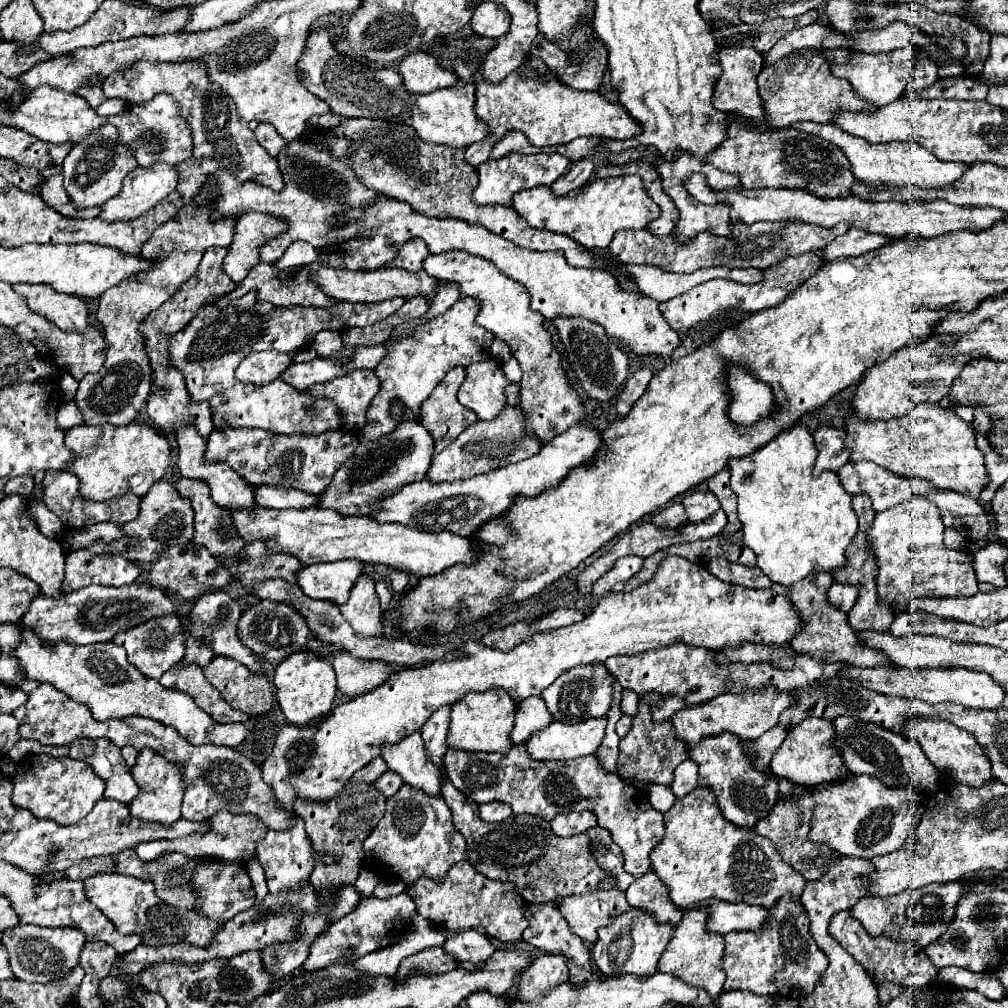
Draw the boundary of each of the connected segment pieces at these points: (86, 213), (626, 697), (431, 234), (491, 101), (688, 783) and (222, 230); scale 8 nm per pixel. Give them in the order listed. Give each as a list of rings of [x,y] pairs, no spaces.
[[[62,175],[50,177],[44,181],[44,187],[40,187],[40,197],[44,199],[44,203],[48,203],[48,207],[56,209],[58,213],[62,213],[64,217],[76,217],[76,219],[92,219],[100,215],[100,207],[92,207],[92,209],[78,209],[72,205],[64,185],[62,185]]]
[[[622,691],[622,713],[634,717],[638,711],[638,695],[634,691]]]
[[[380,197],[378,203],[366,209],[348,211],[346,223],[356,225],[356,227],[372,227],[372,235],[354,237],[346,241],[344,245],[320,249],[322,265],[336,267],[336,269],[352,269],[352,271],[378,269],[384,263],[388,263],[392,255],[396,253],[396,249],[388,245],[388,239],[392,239],[394,245],[400,245],[412,237],[422,237],[430,253],[444,253],[450,249],[460,249],[470,255],[478,255],[482,259],[492,261],[506,277],[526,287],[526,291],[532,297],[532,309],[542,313],[546,319],[552,319],[554,315],[564,315],[564,317],[584,317],[588,321],[600,323],[606,329],[608,337],[620,339],[624,345],[628,345],[638,355],[670,357],[674,349],[680,345],[678,333],[672,327],[668,327],[666,319],[660,315],[658,301],[646,295],[622,291],[616,277],[608,271],[570,267],[562,251],[544,253],[544,251],[522,249],[510,243],[508,239],[494,235],[482,225],[470,225],[454,217],[448,217],[448,219],[424,217],[412,211],[408,203],[386,199],[386,197]]]
[[[482,61],[454,63],[454,73],[464,83],[476,85],[474,113],[490,129],[490,135],[484,141],[472,143],[472,147],[466,149],[466,159],[474,167],[490,159],[492,147],[512,129],[524,131],[530,143],[538,147],[570,143],[576,137],[590,137],[590,135],[598,135],[604,139],[630,139],[632,135],[640,133],[640,125],[632,121],[632,117],[628,115],[628,111],[624,111],[624,107],[608,103],[596,91],[572,91],[554,77],[540,79],[540,75],[532,69],[514,71],[504,79],[504,83],[490,83],[480,75],[480,63]]]
[[[686,759],[682,765],[678,765],[676,777],[670,789],[674,791],[676,797],[684,797],[696,789],[696,781],[698,781],[698,767],[692,759]]]
[[[208,179],[206,189],[208,193],[202,193],[192,203],[184,205],[146,241],[140,257],[152,261],[152,267],[120,281],[100,297],[96,317],[104,327],[104,337],[108,343],[106,363],[96,375],[86,375],[80,381],[74,399],[88,425],[128,425],[138,417],[142,405],[148,401],[148,393],[152,387],[152,369],[144,351],[140,323],[150,315],[150,311],[166,303],[178,291],[178,287],[192,277],[206,249],[210,249],[212,245],[228,247],[232,243],[236,219],[212,219],[212,203],[220,195],[220,191],[214,187],[214,179]]]

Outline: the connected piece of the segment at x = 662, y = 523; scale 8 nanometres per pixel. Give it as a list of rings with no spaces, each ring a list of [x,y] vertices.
[[[672,503],[652,515],[652,523],[658,527],[682,527],[688,523],[684,507],[680,503]]]

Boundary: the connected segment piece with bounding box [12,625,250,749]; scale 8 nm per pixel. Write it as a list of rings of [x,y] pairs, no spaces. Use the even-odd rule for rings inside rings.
[[[20,625],[22,641],[12,651],[18,659],[18,667],[26,679],[38,683],[50,683],[58,691],[70,695],[72,699],[88,705],[92,717],[96,721],[106,719],[124,719],[124,717],[150,717],[164,725],[174,727],[184,739],[190,739],[192,745],[226,745],[236,749],[250,731],[242,723],[216,723],[210,715],[206,715],[190,695],[182,691],[172,691],[160,687],[160,681],[144,677],[136,667],[126,661],[126,653],[122,647],[110,643],[98,645],[72,645],[72,643],[42,643],[32,627]]]

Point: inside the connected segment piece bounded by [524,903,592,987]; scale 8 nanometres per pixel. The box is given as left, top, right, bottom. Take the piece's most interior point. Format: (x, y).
(548, 931)

